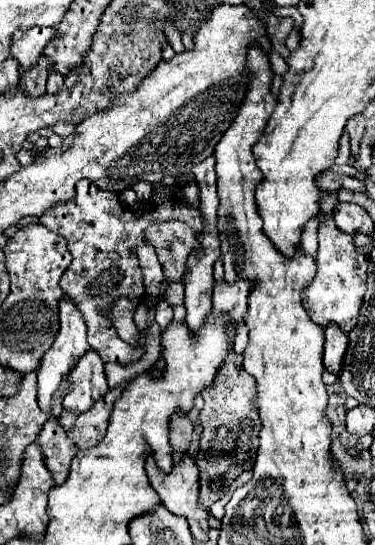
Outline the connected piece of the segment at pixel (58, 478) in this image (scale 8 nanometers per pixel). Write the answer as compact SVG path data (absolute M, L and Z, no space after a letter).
M49 421L37 439L45 465L51 471L55 485L61 485L67 479L71 459L75 457L75 449L71 449L71 441L67 441L67 433L55 421Z

